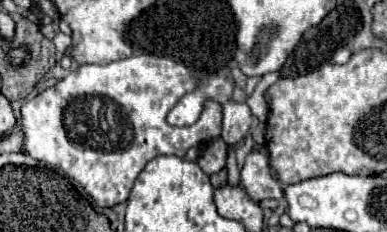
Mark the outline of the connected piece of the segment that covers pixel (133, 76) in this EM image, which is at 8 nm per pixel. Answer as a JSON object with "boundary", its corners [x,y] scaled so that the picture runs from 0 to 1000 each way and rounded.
{"boundary":[[[351,237],[315,263],[289,263],[279,280],[207,280],[196,306],[176,315],[140,375],[114,384],[83,435],[57,453],[57,539],[62,539],[62,651],[98,694],[160,728],[176,763],[196,772],[222,832],[243,858],[253,892],[295,892],[320,875],[341,823],[357,746],[377,703],[408,668],[475,677],[491,634],[522,625],[574,573],[574,453],[563,435],[532,435],[517,513],[491,547],[444,547],[429,530],[434,478],[475,418],[506,384],[506,332],[481,280],[455,272],[429,237]]]}

